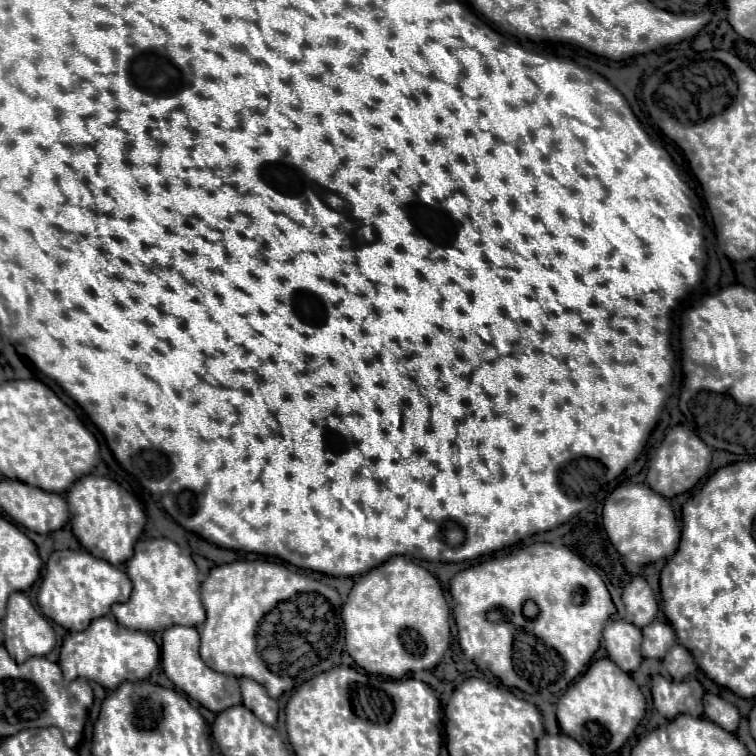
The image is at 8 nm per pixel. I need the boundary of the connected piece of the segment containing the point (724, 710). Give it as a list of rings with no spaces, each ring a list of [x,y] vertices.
[[[705,694],[703,702],[705,702],[705,718],[709,718],[711,722],[719,724],[721,728],[725,728],[729,732],[737,730],[741,716],[739,716],[739,710],[731,702],[727,702],[715,694]]]

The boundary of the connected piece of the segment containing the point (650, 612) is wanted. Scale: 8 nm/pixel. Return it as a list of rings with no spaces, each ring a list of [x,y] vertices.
[[[635,576],[623,590],[623,604],[627,608],[625,620],[643,628],[655,620],[657,600],[645,578]]]

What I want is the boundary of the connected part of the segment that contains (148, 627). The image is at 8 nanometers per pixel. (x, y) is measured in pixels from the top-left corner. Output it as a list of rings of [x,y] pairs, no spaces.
[[[165,538],[139,540],[135,544],[133,558],[125,564],[125,572],[133,582],[133,594],[129,602],[115,604],[111,608],[121,626],[141,632],[159,632],[175,624],[199,626],[205,622],[205,608],[199,598],[197,566],[175,542]]]

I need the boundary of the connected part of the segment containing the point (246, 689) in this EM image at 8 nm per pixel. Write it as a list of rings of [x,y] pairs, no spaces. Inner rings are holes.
[[[241,678],[241,694],[243,694],[243,704],[253,710],[253,714],[257,714],[257,718],[269,726],[273,726],[277,722],[277,712],[279,706],[273,698],[269,698],[269,694],[265,692],[265,688],[257,682],[253,682],[251,678]]]

